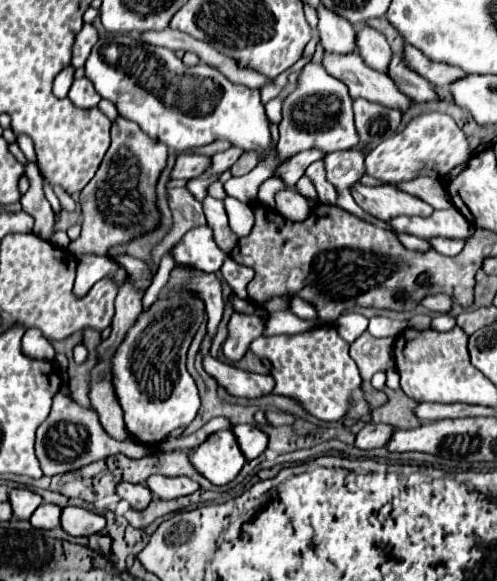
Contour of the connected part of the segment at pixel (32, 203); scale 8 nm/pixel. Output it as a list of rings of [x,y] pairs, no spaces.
[[[32,161],[26,163],[26,177],[30,181],[30,187],[20,199],[22,209],[34,217],[34,233],[38,237],[50,239],[54,233],[54,213],[42,191],[42,175],[38,173],[38,167]]]

